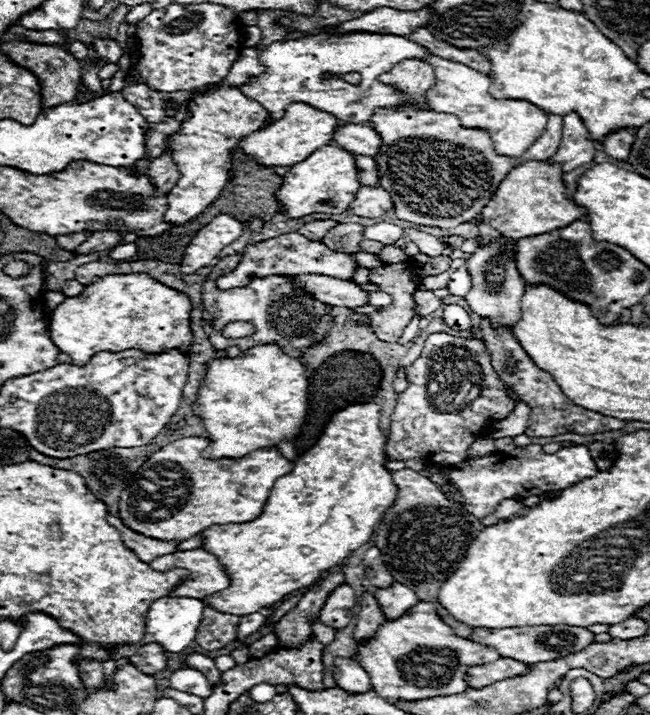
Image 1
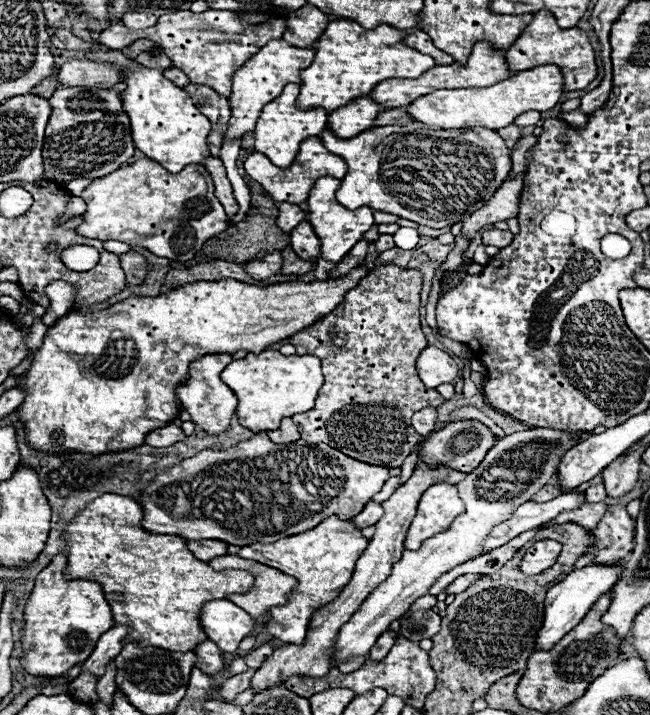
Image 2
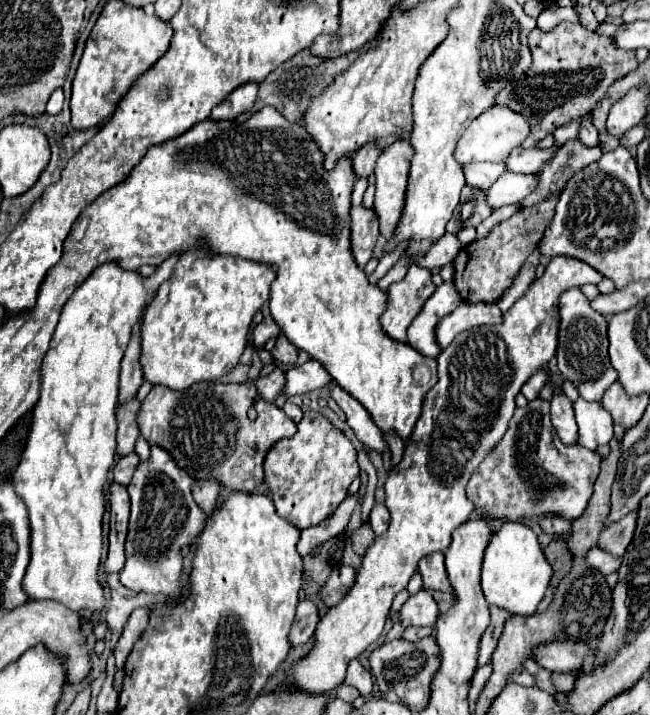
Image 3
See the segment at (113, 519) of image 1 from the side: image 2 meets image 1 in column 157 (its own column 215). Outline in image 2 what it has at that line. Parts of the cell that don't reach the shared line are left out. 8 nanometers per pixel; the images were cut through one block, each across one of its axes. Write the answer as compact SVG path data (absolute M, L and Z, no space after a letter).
M190 540L188 542L188 548L190 552L198 558L198 560L212 560L212 558L218 558L218 556L226 556L226 548L228 544L220 542L220 540Z

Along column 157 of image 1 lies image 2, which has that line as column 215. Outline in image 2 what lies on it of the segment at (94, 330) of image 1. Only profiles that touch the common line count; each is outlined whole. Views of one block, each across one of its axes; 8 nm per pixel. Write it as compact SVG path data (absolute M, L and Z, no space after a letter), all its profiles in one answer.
M360 266L346 276L328 278L324 282L286 282L266 288L238 282L234 278L222 278L216 282L200 280L174 288L156 298L132 296L92 314L68 312L48 328L42 346L34 352L30 370L18 376L18 386L28 392L26 402L18 408L28 442L34 448L56 454L62 454L68 448L92 454L136 448L136 444L144 444L144 436L148 436L152 428L160 428L178 416L180 404L174 388L188 378L188 364L192 360L204 354L234 354L238 350L258 354L264 348L302 332L322 316L328 316L328 312L332 312L340 300L344 300L346 292L356 288L366 276L368 270Z

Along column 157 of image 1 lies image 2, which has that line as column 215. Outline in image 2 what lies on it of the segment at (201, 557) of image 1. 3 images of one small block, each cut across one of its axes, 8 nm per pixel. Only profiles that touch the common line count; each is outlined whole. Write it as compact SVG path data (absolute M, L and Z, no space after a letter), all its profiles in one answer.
M220 556L216 560L208 562L214 570L230 570L240 568L246 572L252 572L256 576L256 584L252 592L246 592L244 596L228 596L230 602L244 608L252 618L262 618L268 614L270 608L282 606L288 602L288 594L298 584L294 576L288 576L280 570L268 568L266 564L260 564L256 560L246 560L240 556Z

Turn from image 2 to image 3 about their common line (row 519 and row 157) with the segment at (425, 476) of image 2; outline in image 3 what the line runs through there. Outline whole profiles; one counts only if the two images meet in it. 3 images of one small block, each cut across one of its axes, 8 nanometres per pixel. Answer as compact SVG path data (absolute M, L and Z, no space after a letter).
M398 140L392 146L384 148L380 160L376 162L376 200L374 200L374 210L380 218L380 232L386 240L392 240L396 234L398 222L402 218L402 210L406 204L406 186L408 186L408 166L412 162L414 148L410 140Z

